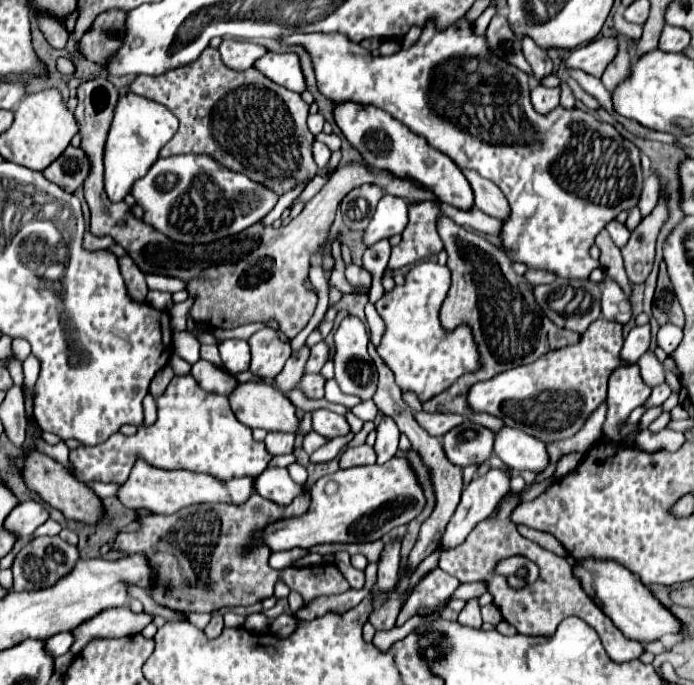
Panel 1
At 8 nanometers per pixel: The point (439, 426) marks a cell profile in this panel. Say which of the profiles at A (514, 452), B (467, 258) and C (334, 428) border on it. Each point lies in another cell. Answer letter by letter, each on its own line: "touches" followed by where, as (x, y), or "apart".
A: apart
B: touches (444, 412)
C: apart

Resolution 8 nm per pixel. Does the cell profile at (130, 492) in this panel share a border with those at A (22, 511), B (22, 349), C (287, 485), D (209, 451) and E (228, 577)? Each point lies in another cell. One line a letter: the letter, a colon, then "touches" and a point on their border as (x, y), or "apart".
A: apart
B: apart
C: touches (252, 485)
D: touches (183, 469)
E: touches (203, 503)

